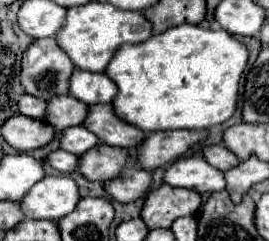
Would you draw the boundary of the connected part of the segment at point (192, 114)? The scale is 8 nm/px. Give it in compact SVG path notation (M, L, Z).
M179 25L179 27L173 27L169 29L167 33L159 33L159 35L153 35L151 39L147 39L145 43L137 43L137 45L123 45L119 49L119 53L115 53L115 57L111 59L109 67L107 67L107 75L117 83L119 87L119 93L117 93L117 99L113 101L115 105L115 113L119 113L119 117L123 117L123 121L131 123L131 125L139 125L139 129L143 129L145 133L151 133L149 127L169 127L169 129L209 129L211 125L217 125L217 123L223 123L227 121L235 109L237 109L237 95L239 95L239 81L241 81L241 75L247 67L247 59L249 59L249 51L243 43L239 43L229 31L225 29L203 29L199 25Z

